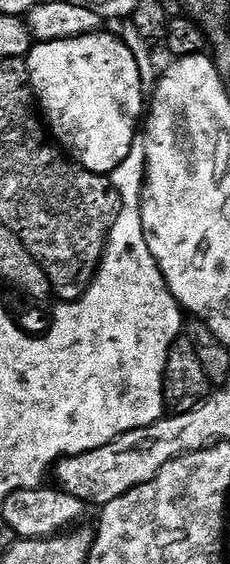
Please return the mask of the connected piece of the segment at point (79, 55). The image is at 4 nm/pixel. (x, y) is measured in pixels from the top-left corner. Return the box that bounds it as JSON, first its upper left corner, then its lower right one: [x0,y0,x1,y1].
[26,32,146,176]

